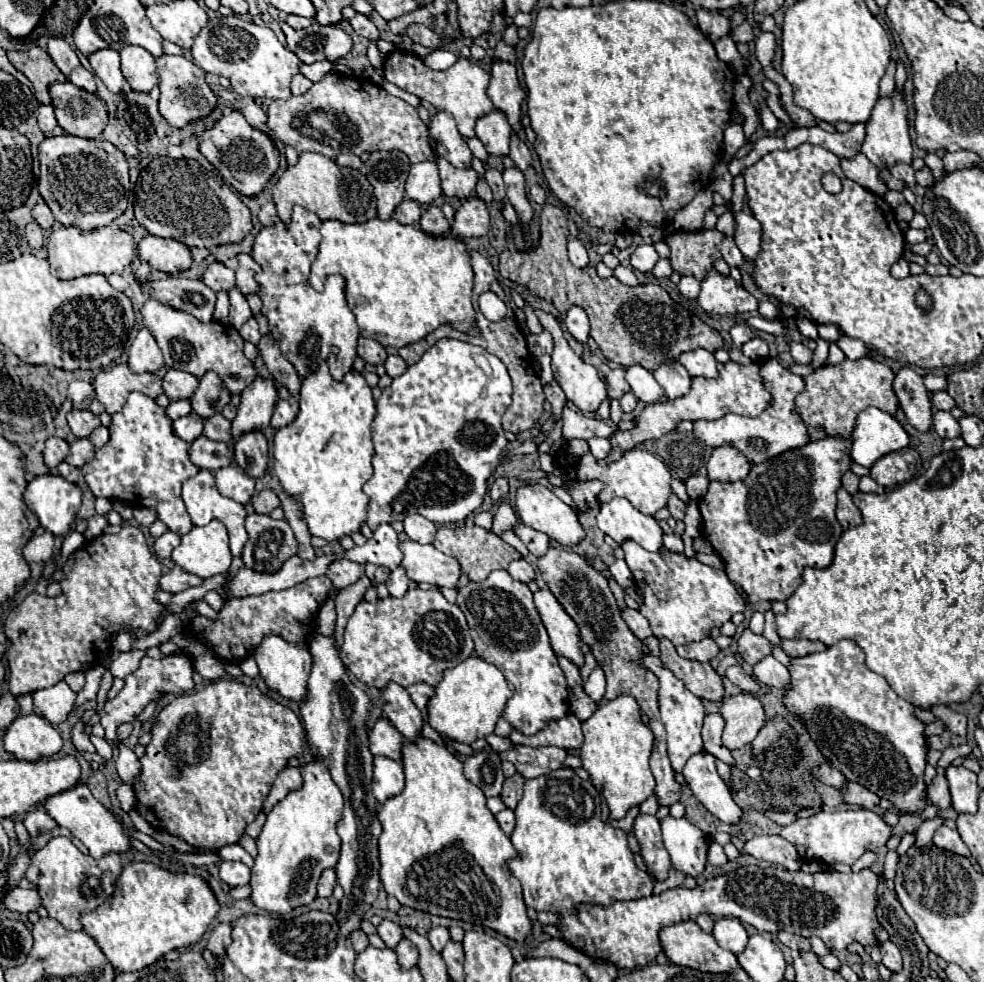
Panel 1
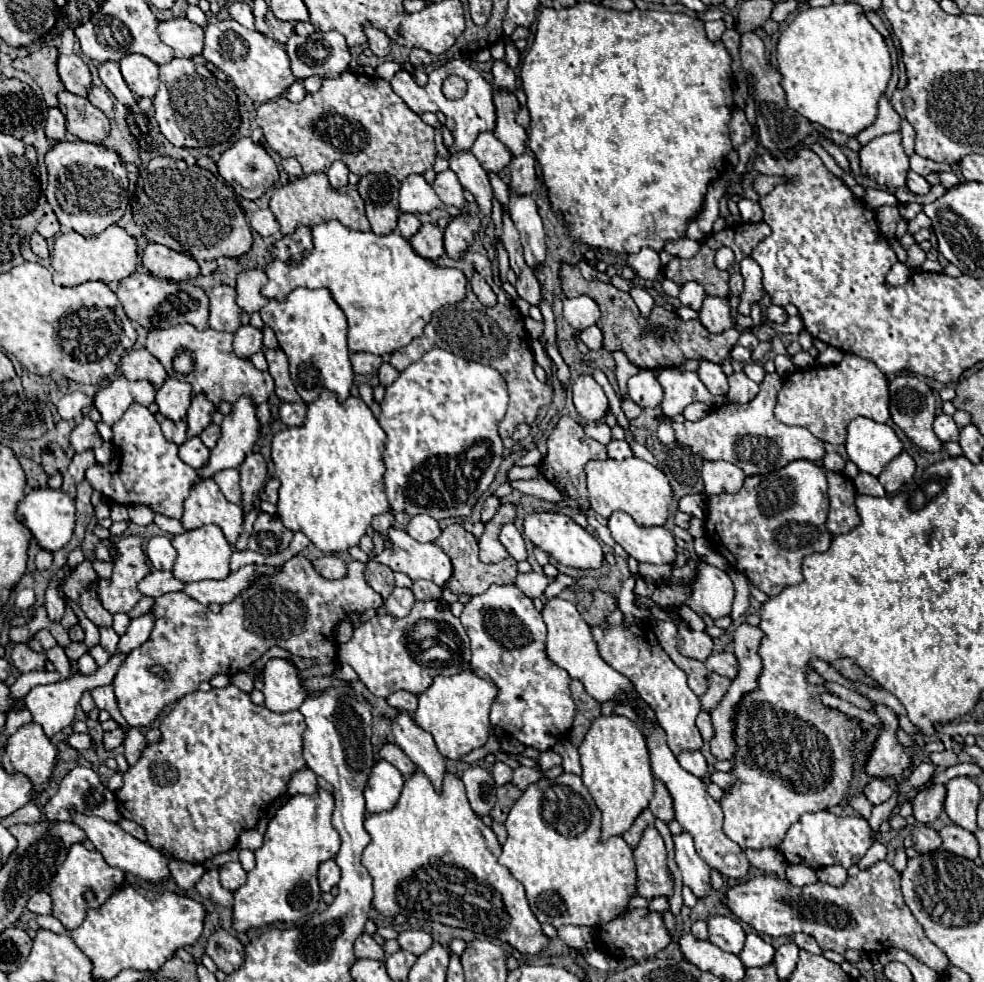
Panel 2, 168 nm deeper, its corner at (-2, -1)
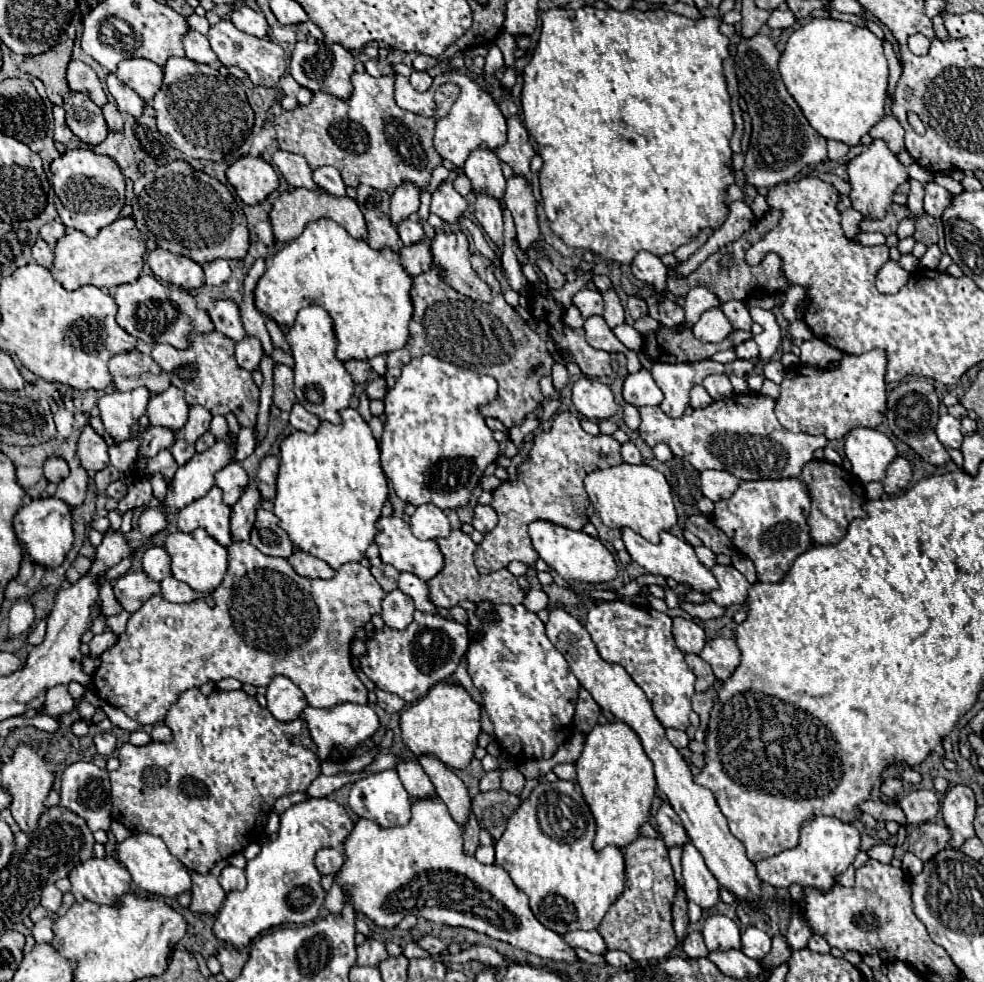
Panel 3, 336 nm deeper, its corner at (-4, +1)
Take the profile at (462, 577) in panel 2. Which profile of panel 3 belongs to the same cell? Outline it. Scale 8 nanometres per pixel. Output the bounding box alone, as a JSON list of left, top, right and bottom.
[427,529,525,609]

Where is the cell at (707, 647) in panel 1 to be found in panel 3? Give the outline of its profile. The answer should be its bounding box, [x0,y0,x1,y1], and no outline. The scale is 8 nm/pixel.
[673,617,707,653]

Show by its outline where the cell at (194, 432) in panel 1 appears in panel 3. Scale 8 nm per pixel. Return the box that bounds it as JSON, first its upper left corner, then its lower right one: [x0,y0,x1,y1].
[137,427,175,457]

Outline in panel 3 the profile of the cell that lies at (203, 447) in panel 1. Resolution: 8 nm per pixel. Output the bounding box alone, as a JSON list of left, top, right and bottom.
[171,437,195,465]

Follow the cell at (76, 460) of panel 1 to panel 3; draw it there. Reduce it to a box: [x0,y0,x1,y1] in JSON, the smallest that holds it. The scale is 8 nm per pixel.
[55,467,89,509]

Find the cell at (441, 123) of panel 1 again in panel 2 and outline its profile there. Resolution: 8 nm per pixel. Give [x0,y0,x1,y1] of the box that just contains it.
[449,151,493,215]

